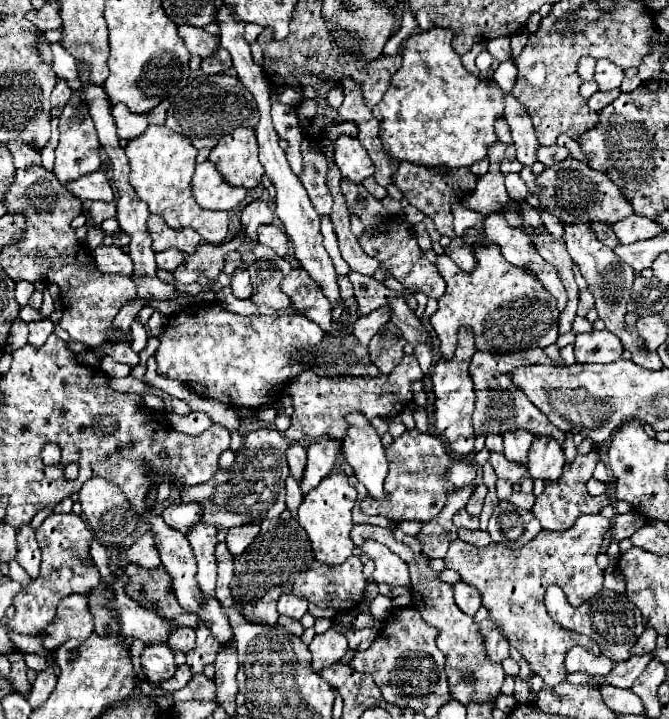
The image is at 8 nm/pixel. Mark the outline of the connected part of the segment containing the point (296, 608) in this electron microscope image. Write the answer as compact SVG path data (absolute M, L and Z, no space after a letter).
M283 594L279 598L277 610L279 610L279 614L291 616L293 620L301 620L303 614L307 612L307 606L309 606L309 602L305 598L299 598L299 596L293 596L293 594Z

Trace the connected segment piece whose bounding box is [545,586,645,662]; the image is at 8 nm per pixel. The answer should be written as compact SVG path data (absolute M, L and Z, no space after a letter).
M549 586L545 594L545 604L549 616L555 622L577 634L591 636L599 644L601 654L609 656L613 662L627 662L631 658L631 648L637 642L637 636L641 636L641 632L645 630L641 612L635 608L635 604L631 604L627 596L613 590L601 590L597 596L575 608L567 602L565 596L555 596L555 586Z

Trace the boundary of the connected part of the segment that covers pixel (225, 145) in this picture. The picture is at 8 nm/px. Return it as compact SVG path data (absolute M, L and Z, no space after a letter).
M235 128L225 134L211 150L209 162L213 162L233 186L255 188L265 174L257 158L257 138L253 128Z

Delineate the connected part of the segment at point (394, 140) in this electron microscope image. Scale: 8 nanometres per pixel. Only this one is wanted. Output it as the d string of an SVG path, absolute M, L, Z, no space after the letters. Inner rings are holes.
M433 28L427 32L413 34L403 46L403 66L391 78L389 90L383 94L381 104L373 108L375 118L381 124L381 142L385 152L397 160L409 160L423 166L447 166L467 168L473 162L487 156L487 148L499 138L495 134L495 120L503 116L503 90L497 84L473 76L465 70L461 56L451 46L453 32L449 28Z

